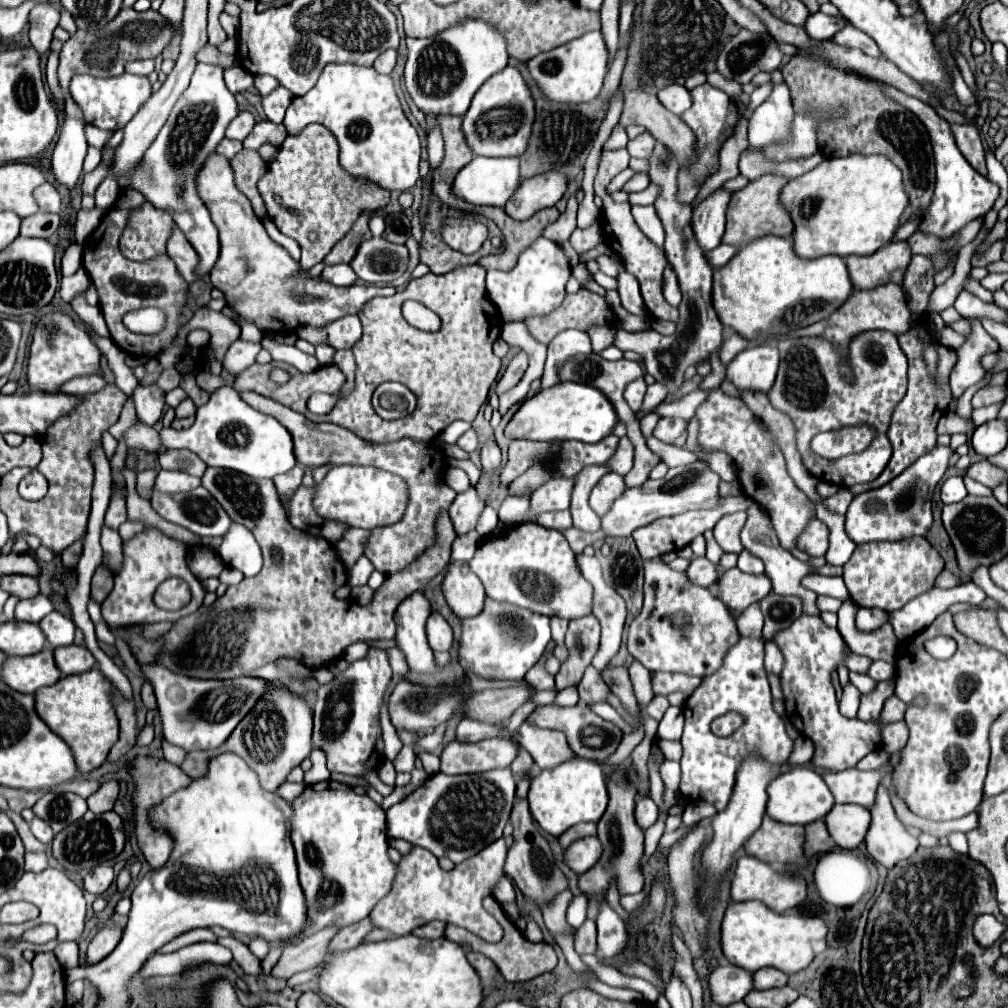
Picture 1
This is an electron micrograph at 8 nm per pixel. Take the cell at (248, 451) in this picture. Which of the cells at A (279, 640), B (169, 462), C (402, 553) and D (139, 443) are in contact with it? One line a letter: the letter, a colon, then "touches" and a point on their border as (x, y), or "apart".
A: touches (240, 472)
B: touches (191, 451)
C: touches (275, 418)
D: touches (161, 439)

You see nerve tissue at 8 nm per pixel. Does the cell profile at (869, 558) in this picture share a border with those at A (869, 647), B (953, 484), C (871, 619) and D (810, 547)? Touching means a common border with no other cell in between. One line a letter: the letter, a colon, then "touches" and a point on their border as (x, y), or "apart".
A: touches (854, 602)
B: apart
C: touches (874, 607)
D: apart

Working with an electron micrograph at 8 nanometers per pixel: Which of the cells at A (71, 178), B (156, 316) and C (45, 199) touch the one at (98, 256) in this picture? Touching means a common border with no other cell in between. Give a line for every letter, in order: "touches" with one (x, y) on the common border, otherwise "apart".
A: apart
B: touches (142, 332)
C: apart

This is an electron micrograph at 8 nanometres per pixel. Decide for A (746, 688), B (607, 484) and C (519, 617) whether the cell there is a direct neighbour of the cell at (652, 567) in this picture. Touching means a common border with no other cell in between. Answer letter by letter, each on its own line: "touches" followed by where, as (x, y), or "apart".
A: touches (722, 658)
B: apart
C: apart

